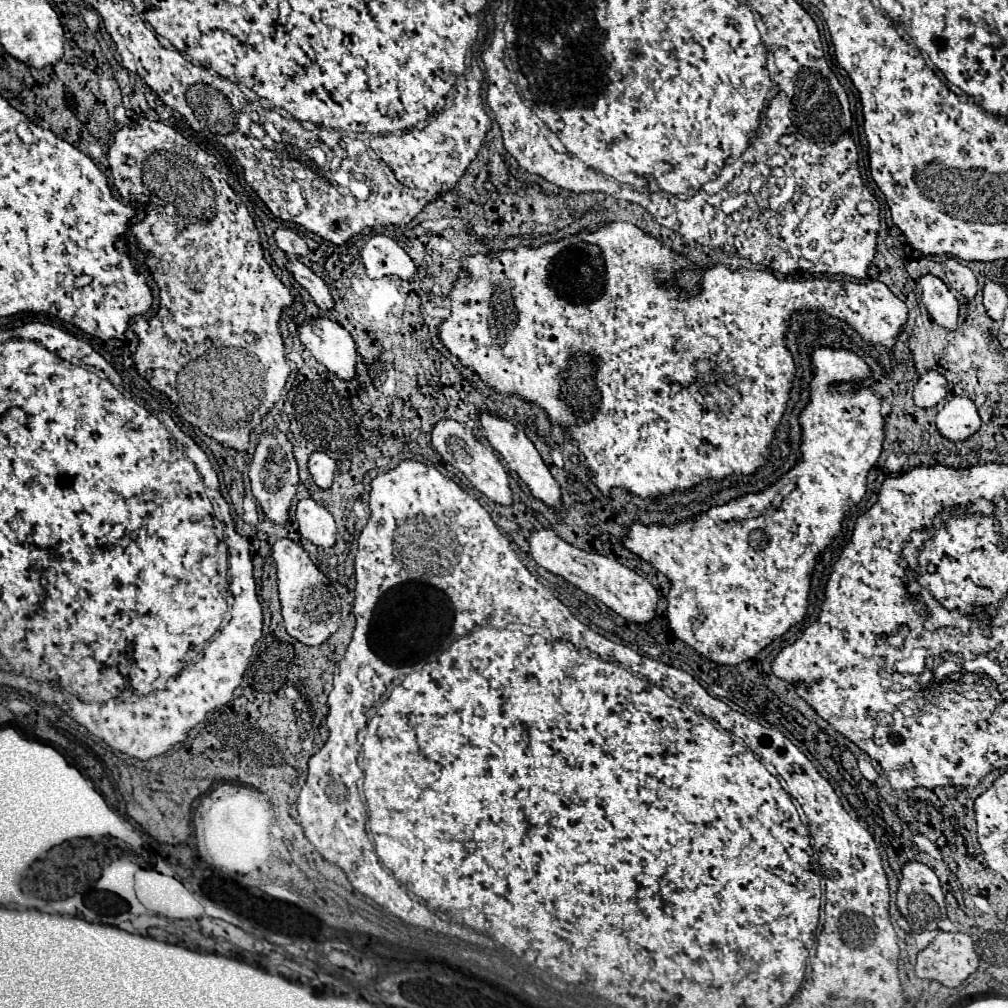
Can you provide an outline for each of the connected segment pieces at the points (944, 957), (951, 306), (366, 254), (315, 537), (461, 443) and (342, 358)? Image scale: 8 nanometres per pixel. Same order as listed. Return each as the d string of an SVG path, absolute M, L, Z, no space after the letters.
M938 932L932 944L918 952L916 976L956 988L978 970L978 962L974 942L968 934Z
M926 274L920 278L920 288L922 288L922 302L932 320L946 330L956 330L958 300L946 288L946 284L940 278Z
M372 236L362 248L362 260L370 278L382 278L394 274L402 280L410 280L418 268L414 260L388 236Z
M312 498L300 500L296 506L296 522L300 534L320 548L332 548L336 542L336 524L332 514Z
M440 420L434 430L432 430L432 446L440 452L440 456L444 458L444 462L452 464L454 468L458 468L470 482L472 486L482 492L486 498L490 498L496 504L502 506L512 506L512 490L510 490L510 476L506 472L506 468L502 466L500 458L494 454L494 450L490 450L488 446L484 446L482 442L478 442L472 434L470 428L458 424L456 420Z
M318 318L300 326L300 340L340 380L356 376L356 344L352 336L330 318Z

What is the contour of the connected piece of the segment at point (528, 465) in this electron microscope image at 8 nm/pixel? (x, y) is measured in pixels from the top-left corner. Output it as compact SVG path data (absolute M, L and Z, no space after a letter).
M482 412L480 414L480 420L482 420L482 428L486 430L486 438L490 442L490 446L506 460L508 468L512 472L518 474L518 478L530 488L532 496L540 502L544 502L546 506L554 508L554 510L562 510L562 494L560 494L560 486L558 482L554 480L554 476L550 474L548 466L544 464L544 460L540 458L538 450L534 448L534 444L526 438L526 434L520 430L520 428L514 428L514 424L510 424L508 420L502 420L502 418L496 418L496 416L490 416L488 412Z

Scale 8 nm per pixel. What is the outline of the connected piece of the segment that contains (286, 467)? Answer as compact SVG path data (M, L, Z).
M280 432L262 434L262 440L250 462L250 484L252 484L252 494L258 500L258 504L262 506L264 514L274 524L286 524L288 508L298 490L298 466L296 466L294 454L292 454L292 444L288 442L288 438L284 434L280 434Z

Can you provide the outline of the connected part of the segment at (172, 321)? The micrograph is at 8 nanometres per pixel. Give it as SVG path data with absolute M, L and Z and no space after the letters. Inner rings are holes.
M142 118L138 124L134 126L126 126L122 128L116 136L114 136L114 144L110 146L108 150L108 164L110 164L110 170L112 170L112 176L114 176L114 186L118 188L120 196L128 202L138 202L144 206L146 210L146 216L144 220L140 220L138 224L132 226L132 234L136 236L136 242L138 242L138 248L142 252L146 252L146 268L150 270L154 282L158 284L160 288L160 308L154 316L146 318L146 316L138 316L134 322L132 322L132 330L136 332L138 336L138 348L134 352L134 364L136 364L136 370L138 374L142 374L148 384L152 388L156 388L158 392L162 392L172 404L176 404L180 416L190 422L192 426L200 428L206 436L214 438L216 442L220 442L222 446L226 448L232 448L232 450L238 450L238 452L244 452L250 444L250 434L254 432L254 428L260 424L260 420L274 408L274 404L278 402L280 394L282 394L282 388L286 384L286 378L290 374L290 366L284 358L284 338L280 334L280 328L278 328L278 320L282 316L282 310L286 306L292 306L294 304L294 296L290 294L290 290L274 276L270 264L264 260L264 250L262 250L262 240L260 240L260 234L254 226L254 220L250 216L250 212L246 210L244 204L240 204L240 198L234 194L234 190L228 186L226 182L226 170L224 166L212 156L212 154L206 154L198 144L192 144L188 142L186 138L182 138L172 126L164 124L164 122L152 122L148 118ZM176 316L182 316L182 322L176 320Z

